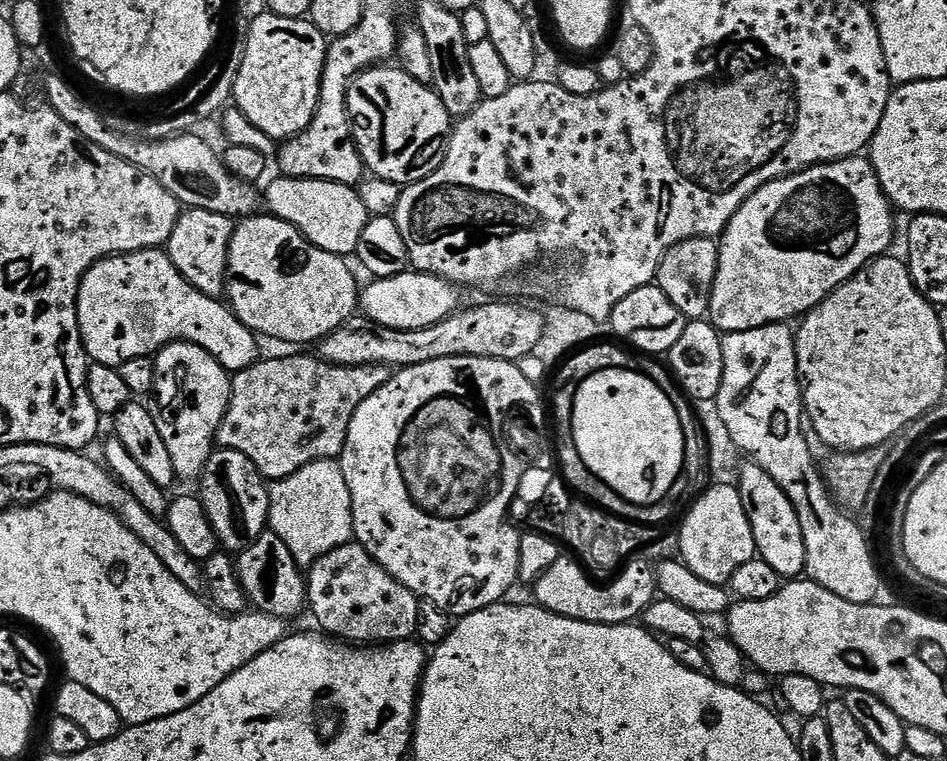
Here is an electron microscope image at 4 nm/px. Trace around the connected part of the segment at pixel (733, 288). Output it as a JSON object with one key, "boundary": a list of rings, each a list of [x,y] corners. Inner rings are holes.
{"boundary":[[[863,155],[847,156],[844,160],[835,160],[833,164],[816,164],[812,168],[804,168],[800,172],[795,172],[793,176],[783,176],[780,180],[771,180],[750,198],[746,198],[744,205],[736,211],[734,218],[730,218],[730,222],[719,237],[718,270],[714,278],[710,306],[708,307],[710,322],[717,332],[727,334],[754,330],[756,327],[766,327],[767,324],[792,322],[792,319],[795,321],[797,318],[803,317],[813,308],[817,308],[829,294],[847,282],[855,272],[860,272],[869,262],[885,255],[891,249],[888,247],[892,244],[892,215],[894,215],[894,209],[889,204],[888,197],[880,189],[876,172],[872,168],[872,161]]]}

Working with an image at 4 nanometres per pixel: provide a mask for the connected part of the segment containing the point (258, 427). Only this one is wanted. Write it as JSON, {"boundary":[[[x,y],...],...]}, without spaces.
{"boundary":[[[319,355],[280,356],[277,360],[261,358],[246,370],[231,377],[232,397],[220,428],[216,432],[215,443],[221,448],[238,450],[254,462],[265,481],[284,480],[293,476],[302,466],[319,460],[335,460],[344,450],[346,434],[350,422],[362,402],[374,394],[393,376],[393,369],[381,364],[350,366],[328,364]]]}

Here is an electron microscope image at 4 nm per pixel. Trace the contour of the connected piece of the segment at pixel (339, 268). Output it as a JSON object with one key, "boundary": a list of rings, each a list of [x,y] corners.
{"boundary":[[[271,214],[241,219],[233,227],[228,247],[228,283],[226,300],[232,313],[257,337],[269,336],[284,344],[312,344],[324,339],[358,312],[358,284],[348,269],[349,261],[314,246],[290,222]]]}

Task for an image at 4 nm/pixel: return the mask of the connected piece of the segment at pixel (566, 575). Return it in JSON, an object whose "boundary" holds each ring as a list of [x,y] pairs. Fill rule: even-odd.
{"boundary":[[[564,554],[535,580],[535,603],[559,616],[591,624],[626,624],[635,621],[645,608],[657,599],[656,574],[653,565],[632,558],[622,571],[603,588],[571,555]]]}

